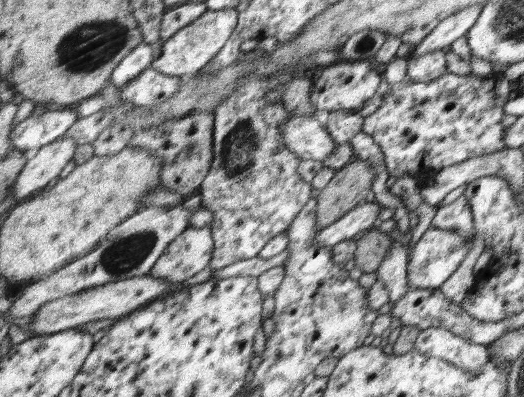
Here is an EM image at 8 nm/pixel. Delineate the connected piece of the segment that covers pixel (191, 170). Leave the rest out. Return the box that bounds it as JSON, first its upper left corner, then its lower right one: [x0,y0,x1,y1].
[128,111,216,200]

